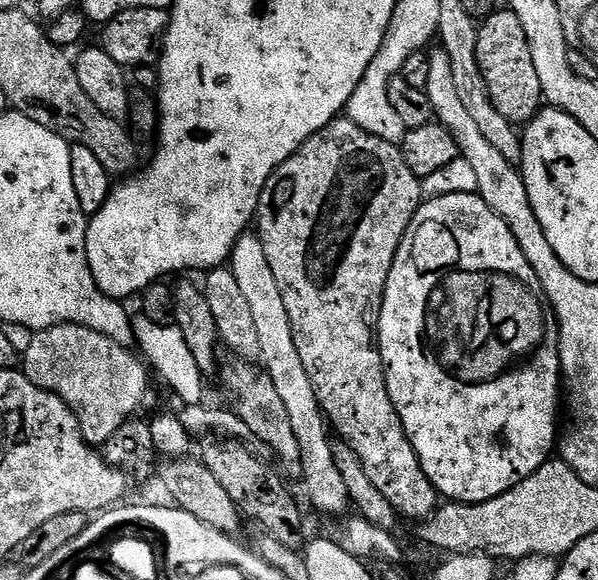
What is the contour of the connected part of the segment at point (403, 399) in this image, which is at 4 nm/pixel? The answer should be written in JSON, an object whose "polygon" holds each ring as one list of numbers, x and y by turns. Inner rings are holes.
{"polygon":[[448,194,435,200,426,200,418,209,412,235,404,250,399,251,386,283,386,296,382,300,382,315,378,317,376,339,382,350,382,362,386,365,386,385,390,397,420,458,424,474,428,474,434,483,439,497,459,504,483,504,509,492,551,459,550,451,553,448,555,451,560,436,558,388,560,392,562,363,558,353,558,319,554,316,554,308,550,305,540,278,536,278,536,270,532,270,528,258,524,258,524,250,520,250,512,230,483,202,481,196]]}

